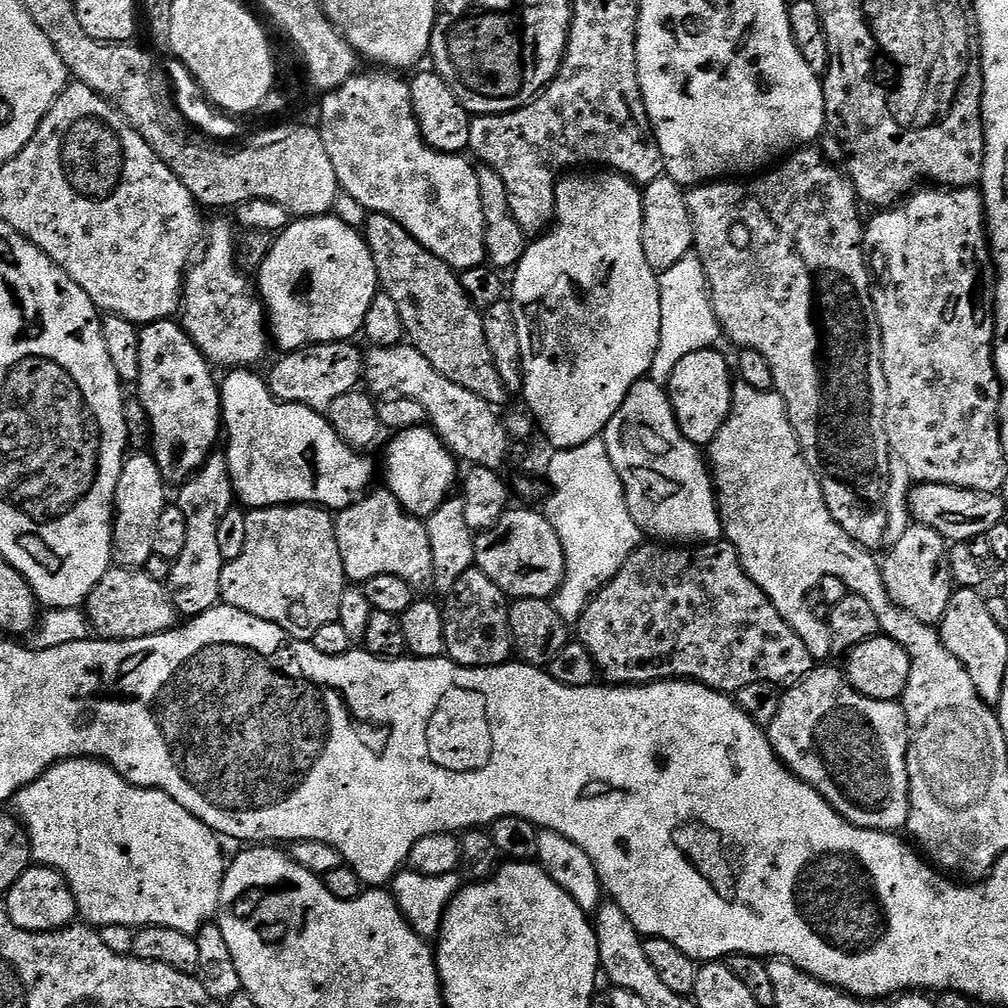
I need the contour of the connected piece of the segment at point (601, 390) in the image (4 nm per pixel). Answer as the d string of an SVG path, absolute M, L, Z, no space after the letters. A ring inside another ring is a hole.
M588 170L585 176L568 174L556 185L556 215L550 227L535 237L525 247L522 258L516 264L510 276L510 303L514 310L514 322L518 322L518 342L522 345L522 366L524 367L523 403L536 418L539 431L553 445L553 449L582 446L582 442L597 439L603 433L607 423L617 414L623 399L634 386L636 380L645 379L652 371L654 354L660 345L662 330L662 306L660 305L660 282L658 273L646 262L642 250L642 218L644 217L644 198L641 189L628 177L604 170L595 176Z

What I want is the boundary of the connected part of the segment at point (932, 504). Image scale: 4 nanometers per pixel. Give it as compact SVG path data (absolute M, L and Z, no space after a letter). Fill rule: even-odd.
M916 484L908 491L908 511L911 519L922 526L930 526L930 530L938 530L949 542L971 542L977 536L987 536L994 526L1005 523L1003 495L995 492L979 492L966 490L958 486L945 484Z

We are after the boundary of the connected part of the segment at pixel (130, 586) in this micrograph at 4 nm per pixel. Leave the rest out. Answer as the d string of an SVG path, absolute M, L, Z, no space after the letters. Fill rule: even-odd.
M113 566L94 586L86 601L89 629L101 640L133 640L169 632L177 627L178 613L165 582L155 581L139 568Z

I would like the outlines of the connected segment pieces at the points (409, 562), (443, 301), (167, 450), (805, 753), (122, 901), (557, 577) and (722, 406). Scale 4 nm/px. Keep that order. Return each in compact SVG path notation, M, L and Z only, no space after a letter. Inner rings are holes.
M387 490L370 492L353 500L348 507L339 509L334 520L336 541L338 542L338 550L342 554L345 577L352 582L363 582L374 578L374 574L394 574L416 590L420 590L423 584L425 586L431 585L434 574L434 558L430 555L427 523L404 511L404 507L395 500L391 492Z
M373 212L362 227L362 235L374 258L379 287L398 306L407 339L450 382L458 382L462 390L478 394L478 398L493 406L507 405L508 387L494 366L486 334L482 330L484 317L462 290L459 275L446 262L426 250L394 218Z
M175 319L159 320L140 328L140 379L138 399L146 410L152 427L150 452L156 457L156 465L162 478L169 485L179 486L207 462L217 447L216 439L222 436L220 415L220 384L212 377L210 361L198 350L198 346L184 332Z
M828 666L813 667L812 673L791 685L781 695L778 714L766 726L768 741L780 759L799 780L805 780L842 818L854 826L879 832L907 829L910 814L910 778L906 766L908 723L903 703L866 698L848 683L843 671Z
M91 758L62 760L53 768L47 768L34 782L30 782L14 797L15 815L28 833L28 847L32 849L32 859L37 865L47 866L61 872L76 899L79 915L89 925L105 928L106 926L126 926L133 930L148 926L166 926L170 930L182 930L182 934L195 936L201 926L209 923L217 915L220 906L220 887L226 867L226 856L220 849L221 837L206 826L194 814L190 814L178 802L174 802L157 788L139 788L126 782L108 764Z
M512 506L501 514L492 528L481 531L476 536L475 567L512 600L548 600L562 586L562 542L543 511L536 509L535 512L532 508Z
M716 348L686 354L686 358L682 358L682 362L678 362L678 366L674 366L666 389L669 402L676 415L677 426L686 439L697 446L711 444L712 439L718 434L718 430L722 430L732 409L733 383L734 372L730 367L730 360L727 360Z

